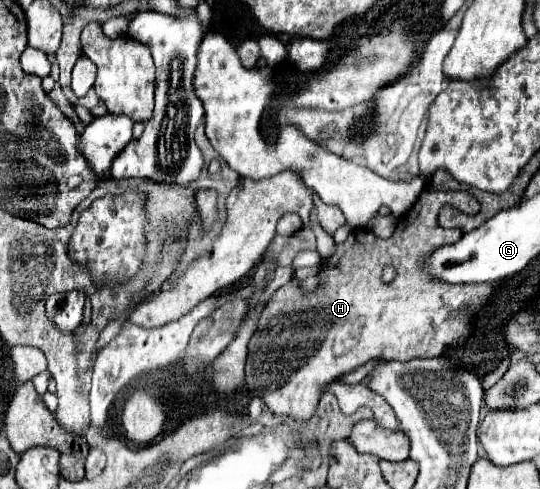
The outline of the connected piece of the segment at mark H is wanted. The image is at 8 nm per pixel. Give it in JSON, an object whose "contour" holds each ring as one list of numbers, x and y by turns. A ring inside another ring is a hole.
{"contour":[[426,189,426,191,422,191,422,195,420,195,420,199,416,201,416,205,398,221,396,231,392,233,392,237,382,239,382,237,374,235,372,231,368,231,368,229,354,229,354,231,350,231,350,235,348,235,348,239,346,239,344,243,336,243,336,251,322,263,322,267,320,267,320,271,318,271,318,287,316,287,314,291,302,291,300,281,298,281,296,277,292,277,290,283,282,285,282,287,270,297,270,301,264,305,262,315,260,315,260,319,258,319,258,329,256,329,254,337,250,339,248,361,246,361,246,391,248,391,248,395,250,395,250,397,260,397,260,399,264,401,266,409,268,409,272,415,284,415,284,417,290,417,290,419,294,419,294,421,308,423,308,421,314,417,314,413,316,413,316,409,318,409,318,401,320,401,322,393,326,391,326,387,328,387,330,383,338,381,340,377,344,377,344,375,356,371,358,367,362,367,362,365,366,365,366,363,370,363,370,361,374,361,374,359,378,359,378,361,402,361,402,363,412,361,412,359,426,359,426,357,430,359,430,357,438,357,438,355,440,355,446,347,450,347,450,345,462,345,462,343,466,341,466,337,470,335,470,321,480,313,482,305,488,301,488,297,492,295,492,291,494,291,496,285,490,285,490,283,486,283,486,285,474,285,474,283,472,283,472,285,448,285,448,283,430,281,430,279,422,277,422,273,420,273,420,259,422,259,424,255,428,255,430,251,434,251,436,247,446,245,446,243,454,243,454,241,458,241,458,239,462,237,460,229,444,229,444,227,438,225,438,215,440,215,440,209,442,209,444,205,452,205,454,209,458,209,458,211,462,211,462,213,466,213,466,215,476,215,476,213,478,213,478,201,476,201,472,195,468,195,466,191,428,191,428,189],[388,265,392,265,392,267,396,269,396,277,394,277,392,283,384,283,384,281,382,281,382,271,384,271,384,267,388,267]]}

